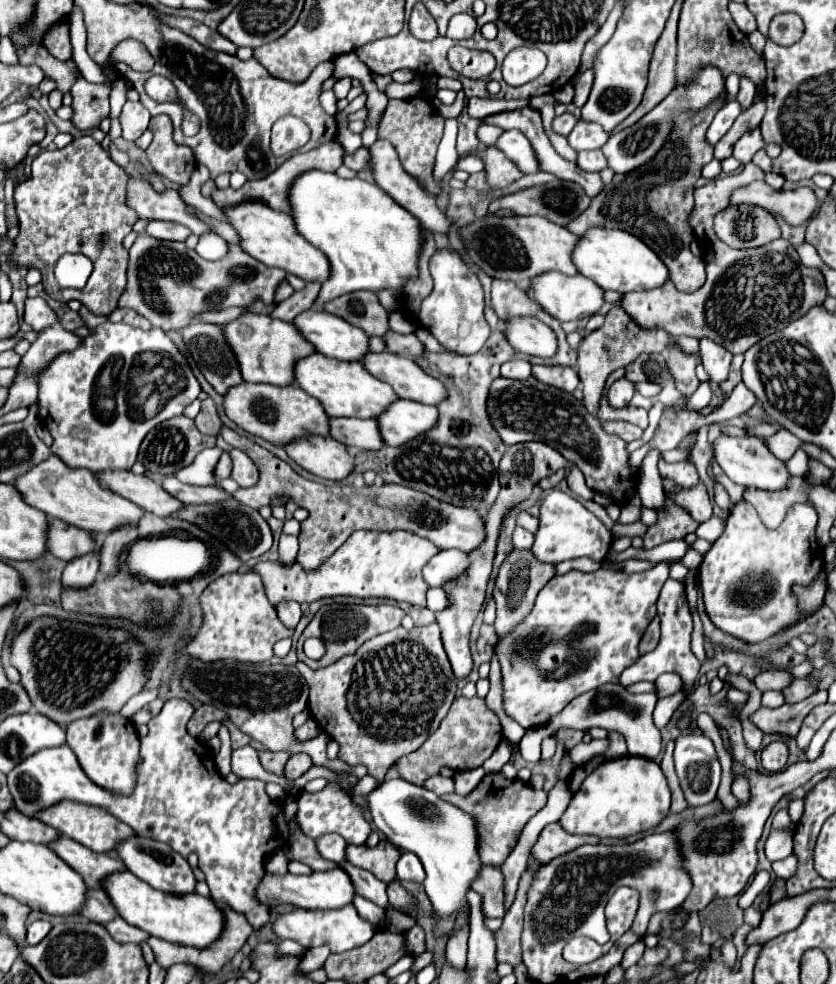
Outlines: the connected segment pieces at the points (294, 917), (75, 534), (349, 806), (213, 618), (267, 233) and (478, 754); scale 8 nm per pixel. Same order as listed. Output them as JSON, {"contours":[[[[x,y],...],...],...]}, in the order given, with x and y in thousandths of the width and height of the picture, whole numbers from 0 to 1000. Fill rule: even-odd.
{"contours":[[[[422,919],[398,925],[356,924],[337,930],[327,937],[327,949],[334,955],[353,955],[362,963],[379,963],[379,961],[389,959],[389,961],[394,961],[394,965],[398,970],[408,970],[408,967],[415,967],[415,965],[422,965],[422,963],[437,959],[439,955],[444,955],[444,951],[449,947],[451,947],[451,941],[434,935],[427,929]]],[[[61,526],[56,535],[56,561],[73,569],[87,569],[87,565],[99,565],[102,561],[111,561],[111,557],[121,557],[106,541],[97,541],[75,528]]],[[[391,797],[384,805],[377,805],[377,807],[362,805],[358,809],[355,835],[360,837],[362,846],[374,854],[379,850],[403,846],[403,848],[408,848],[413,852],[415,858],[437,858],[439,850],[444,848],[444,839],[437,833],[434,821],[422,817],[422,813],[417,813],[417,809],[413,809],[413,805],[403,805],[403,801],[398,801],[398,797]]],[[[305,581],[269,583],[255,589],[238,608],[243,620],[243,634],[233,648],[224,654],[224,667],[257,673],[257,671],[286,671],[286,673],[317,673],[327,665],[327,654],[336,648],[348,648],[350,640],[339,636],[329,618],[322,614],[315,589]]],[[[295,203],[295,205],[281,207],[281,209],[269,209],[267,215],[269,215],[269,222],[274,224],[274,228],[283,234],[288,252],[305,264],[322,268],[322,270],[339,272],[341,276],[353,278],[365,287],[370,287],[370,285],[389,287],[389,280],[394,280],[394,266],[389,264],[389,258],[384,254],[374,252],[362,240],[355,240],[355,236],[350,232],[350,224],[346,224],[346,217],[331,215],[331,213],[322,211],[319,207],[305,205],[305,203]]],[[[544,709],[539,722],[530,730],[528,738],[506,754],[501,762],[480,770],[472,778],[477,780],[480,791],[504,799],[513,789],[523,787],[528,778],[537,778],[544,785],[573,780],[599,754],[599,736],[597,730],[580,717],[578,709]]]]}

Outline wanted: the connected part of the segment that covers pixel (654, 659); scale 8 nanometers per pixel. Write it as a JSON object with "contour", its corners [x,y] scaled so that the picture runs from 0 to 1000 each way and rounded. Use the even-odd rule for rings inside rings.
{"contour":[[[798,589],[788,612],[786,612],[786,622],[791,628],[791,652],[788,657],[762,669],[760,675],[755,675],[752,679],[745,681],[745,685],[740,687],[740,695],[743,697],[755,697],[760,693],[767,691],[786,691],[788,685],[793,683],[807,683],[817,689],[817,703],[822,703],[822,697],[829,697],[829,693],[836,687],[836,671],[831,669],[831,665],[827,663],[827,642],[829,642],[829,632],[827,632],[827,624],[824,624],[824,616],[822,616],[822,608],[819,608],[819,596],[810,589]]]}

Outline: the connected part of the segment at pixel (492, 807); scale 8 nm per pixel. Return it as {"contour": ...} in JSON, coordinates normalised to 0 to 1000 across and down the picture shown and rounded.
{"contour":[[[599,785],[594,787],[580,787],[578,793],[571,797],[571,801],[559,807],[535,807],[528,809],[528,813],[551,821],[554,825],[563,827],[571,835],[571,866],[578,878],[599,880],[604,872],[611,868],[611,862],[616,858],[618,848],[626,843],[626,839],[633,835],[635,829],[640,829],[654,815],[652,803],[640,803],[635,797],[623,793],[606,793]]]}

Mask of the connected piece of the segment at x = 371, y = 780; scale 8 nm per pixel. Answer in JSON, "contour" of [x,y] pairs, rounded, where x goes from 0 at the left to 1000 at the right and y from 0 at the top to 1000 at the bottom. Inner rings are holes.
{"contour":[[[438,788],[422,799],[421,805],[423,809],[437,808],[444,805],[444,803],[447,803],[451,799],[452,794],[447,790]]]}

